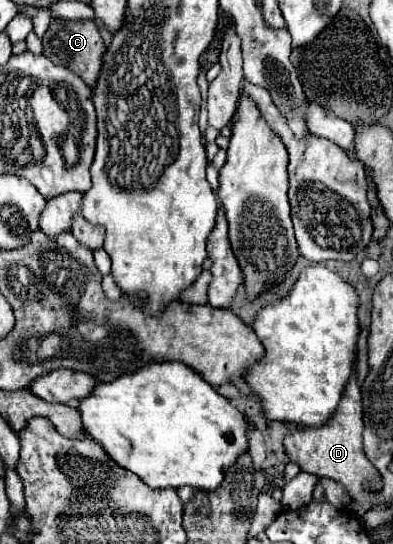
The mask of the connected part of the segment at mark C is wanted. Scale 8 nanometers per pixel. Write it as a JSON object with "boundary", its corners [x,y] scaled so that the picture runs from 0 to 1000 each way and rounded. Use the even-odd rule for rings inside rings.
{"boundary":[[[137,33],[117,63],[107,66],[107,85],[112,85],[112,103],[122,103],[137,118],[163,118],[183,125],[183,132],[193,132],[229,162],[234,154],[244,154],[244,140],[254,136],[254,103],[265,99],[270,85],[239,40],[229,37],[188,40],[188,37]]]}

